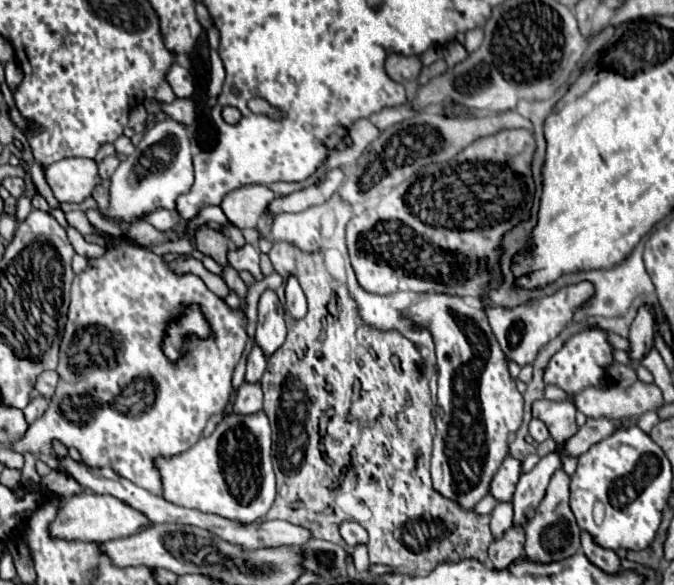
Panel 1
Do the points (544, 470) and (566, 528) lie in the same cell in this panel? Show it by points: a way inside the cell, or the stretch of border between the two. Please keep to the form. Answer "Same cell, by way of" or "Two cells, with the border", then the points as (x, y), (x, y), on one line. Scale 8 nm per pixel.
Two cells, with the border (525, 528), (528, 521), (536, 514), (538, 505), (540, 505), (545, 497), (552, 475), (562, 468)

